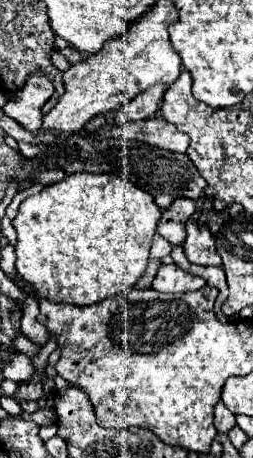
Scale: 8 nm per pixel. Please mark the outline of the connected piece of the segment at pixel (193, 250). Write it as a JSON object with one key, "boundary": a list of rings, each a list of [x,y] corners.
{"boundary":[[[187,220],[187,238],[183,242],[189,262],[199,266],[221,266],[221,256],[215,250],[215,238],[207,228],[199,228],[195,220]]]}

